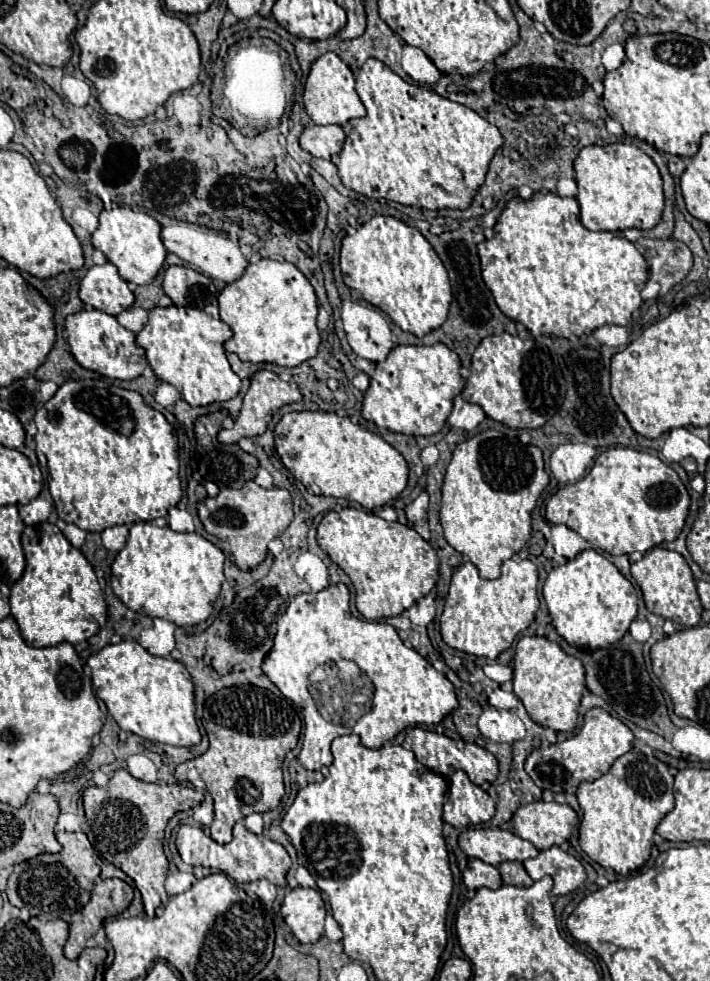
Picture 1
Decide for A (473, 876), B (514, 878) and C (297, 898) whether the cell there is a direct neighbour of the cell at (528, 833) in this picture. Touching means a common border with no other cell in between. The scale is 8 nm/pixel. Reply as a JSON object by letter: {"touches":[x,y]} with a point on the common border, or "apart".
{"A":"apart","B":"apart","C":"apart"}

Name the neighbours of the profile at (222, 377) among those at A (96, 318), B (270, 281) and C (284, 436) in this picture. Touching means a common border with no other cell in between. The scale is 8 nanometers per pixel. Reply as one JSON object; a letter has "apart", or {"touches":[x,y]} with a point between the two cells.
{"A":{"touches":[141,348]},"B":{"touches":[229,328]},"C":"apart"}

